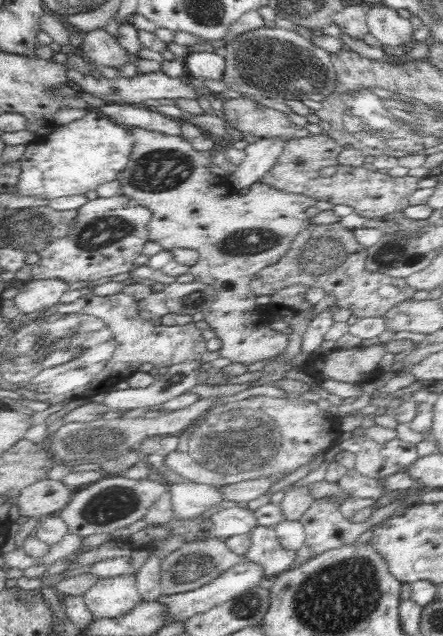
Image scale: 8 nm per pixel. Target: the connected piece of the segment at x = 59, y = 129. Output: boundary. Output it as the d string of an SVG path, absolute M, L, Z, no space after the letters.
M88 112L81 119L55 126L48 135L37 138L27 144L20 158L21 173L18 178L16 192L21 196L45 198L53 200L61 196L85 195L89 190L95 190L100 184L111 182L125 168L133 150L133 133L124 125L117 124L107 115L100 112Z

